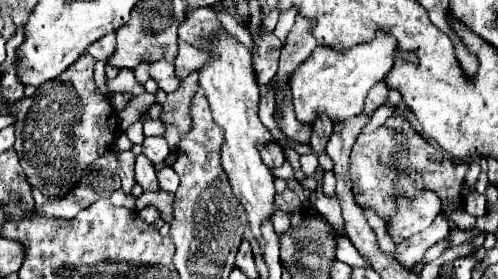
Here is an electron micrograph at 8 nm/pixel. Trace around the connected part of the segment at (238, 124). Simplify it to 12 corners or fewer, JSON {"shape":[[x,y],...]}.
{"shape":[[220,33],[200,69],[222,167],[254,239],[278,207],[250,51]]}

